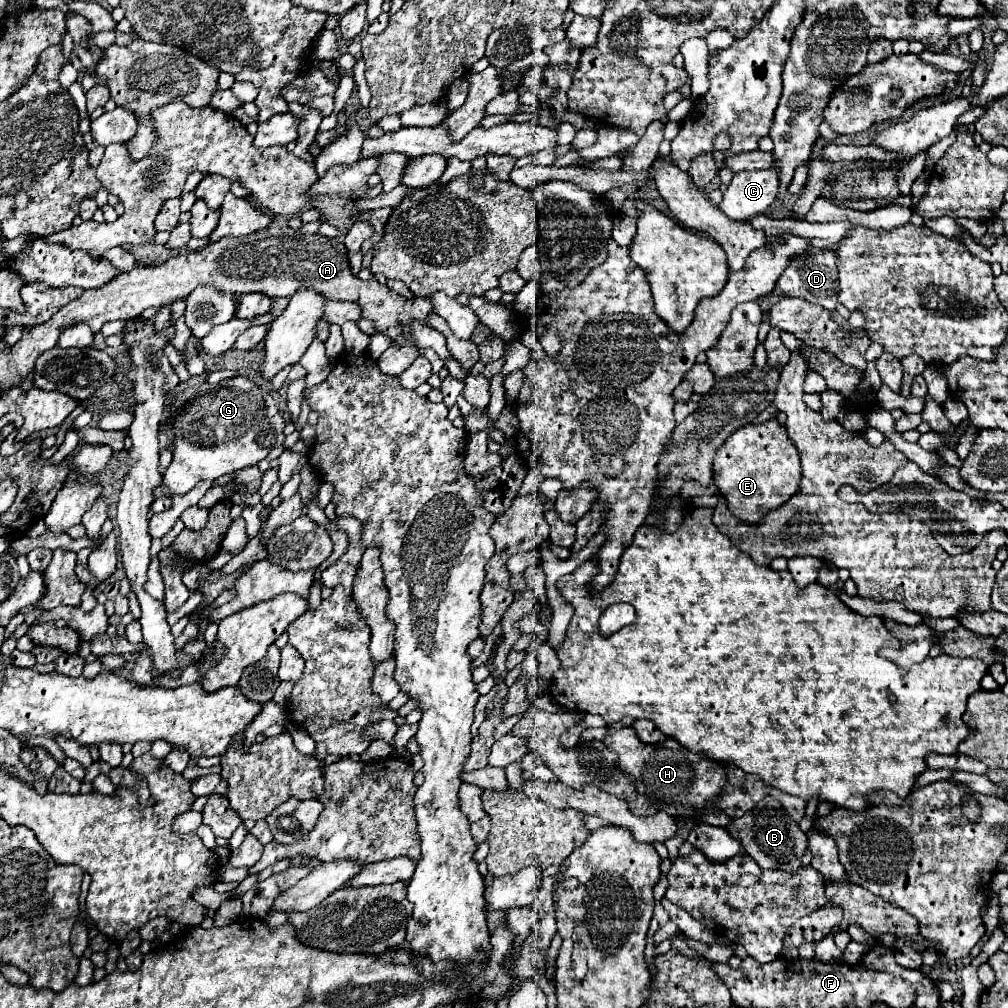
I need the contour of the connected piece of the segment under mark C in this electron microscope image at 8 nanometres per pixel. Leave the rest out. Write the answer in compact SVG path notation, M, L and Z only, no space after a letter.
M768 167L762 171L740 171L730 181L720 211L730 219L752 219L758 213L764 213L778 195L778 171Z

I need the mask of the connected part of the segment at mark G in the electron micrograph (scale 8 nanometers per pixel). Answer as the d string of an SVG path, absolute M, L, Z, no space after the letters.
M234 377L224 383L212 385L212 383L202 383L196 391L194 397L184 401L178 407L178 417L174 419L174 433L176 433L176 447L174 447L174 459L166 473L162 475L162 485L156 487L154 497L172 497L172 495L184 495L188 493L196 483L200 481L214 481L222 475L234 473L238 469L254 467L262 459L268 457L270 449L276 445L284 445L284 427L288 423L288 417L282 413L278 407L276 399L272 397L272 391L264 383L256 383L248 377Z

